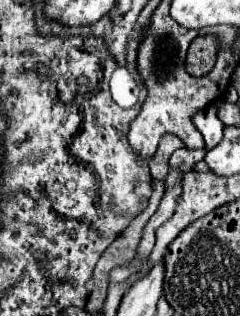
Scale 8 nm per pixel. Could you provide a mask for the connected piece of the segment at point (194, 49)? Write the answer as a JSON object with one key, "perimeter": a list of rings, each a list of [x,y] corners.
{"perimeter":[[[213,34],[199,36],[189,46],[187,60],[185,60],[185,70],[191,76],[203,76],[215,66],[217,54],[219,54],[219,38],[213,36]]]}

